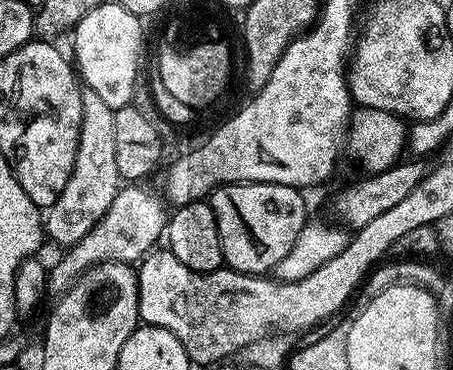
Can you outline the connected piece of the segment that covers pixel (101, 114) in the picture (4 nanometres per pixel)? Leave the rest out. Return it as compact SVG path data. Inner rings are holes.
M85 88L82 92L82 127L74 167L70 171L70 179L66 179L66 187L62 187L62 195L47 206L43 218L47 240L57 241L63 247L77 245L96 226L98 219L106 215L121 187L118 159L114 159L114 110L106 107L94 91Z

